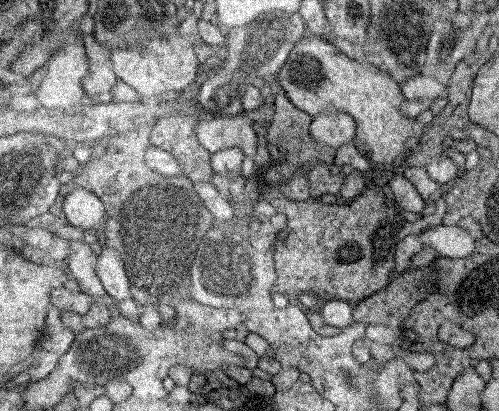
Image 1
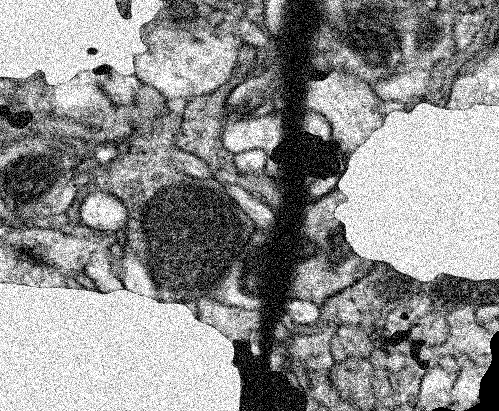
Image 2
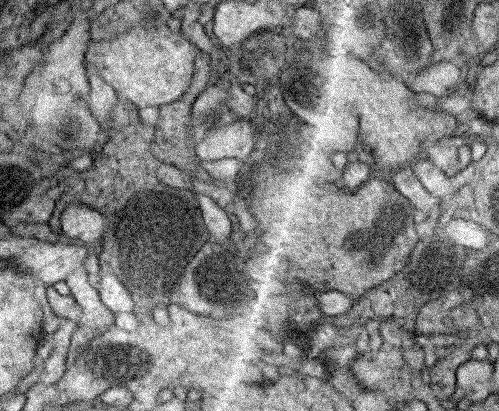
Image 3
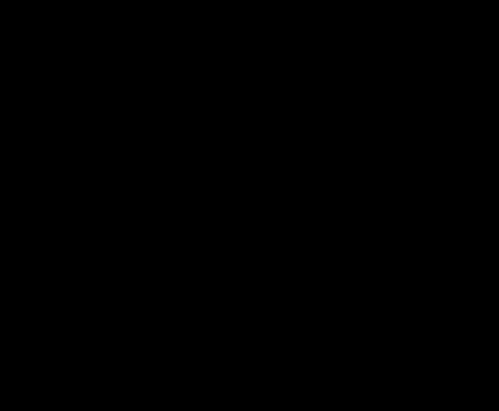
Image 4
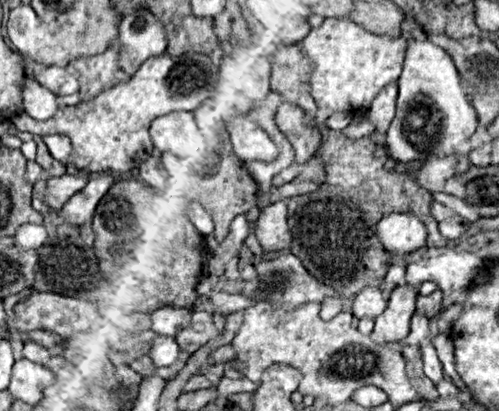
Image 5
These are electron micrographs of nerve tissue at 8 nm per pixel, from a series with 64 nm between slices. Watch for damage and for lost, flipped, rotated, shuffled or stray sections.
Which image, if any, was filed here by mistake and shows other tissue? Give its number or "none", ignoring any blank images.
none

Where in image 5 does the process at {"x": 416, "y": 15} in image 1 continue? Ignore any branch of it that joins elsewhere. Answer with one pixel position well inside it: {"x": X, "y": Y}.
{"x": 94, "y": 75}

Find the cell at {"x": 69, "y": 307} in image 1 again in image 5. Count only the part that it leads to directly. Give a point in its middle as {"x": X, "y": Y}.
{"x": 429, "y": 305}

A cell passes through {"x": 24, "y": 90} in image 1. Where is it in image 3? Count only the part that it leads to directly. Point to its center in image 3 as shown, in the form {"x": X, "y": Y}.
{"x": 13, "y": 115}

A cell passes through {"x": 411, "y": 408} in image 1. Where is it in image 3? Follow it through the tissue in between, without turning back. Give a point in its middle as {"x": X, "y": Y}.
{"x": 414, "y": 409}

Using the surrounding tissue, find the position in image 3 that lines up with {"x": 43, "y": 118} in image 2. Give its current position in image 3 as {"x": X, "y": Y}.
{"x": 23, "y": 127}

